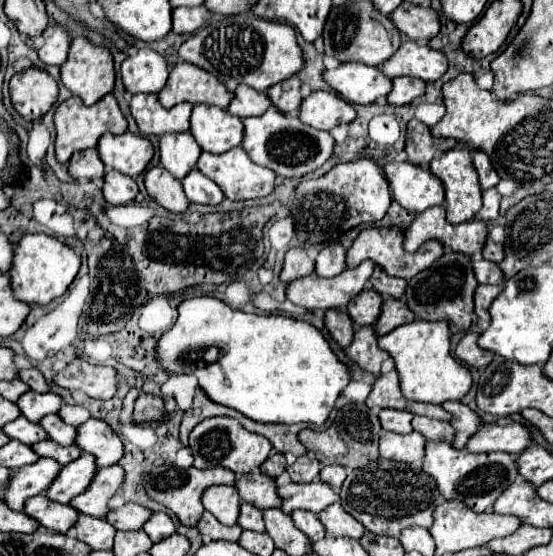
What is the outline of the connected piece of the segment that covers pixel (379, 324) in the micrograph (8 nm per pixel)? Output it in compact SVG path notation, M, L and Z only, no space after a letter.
M385 296L383 300L383 306L381 306L381 314L375 322L375 334L377 336L383 336L391 330L395 330L397 326L401 324L407 324L407 322L413 322L415 320L415 314L407 308L407 304L391 298L391 296Z

